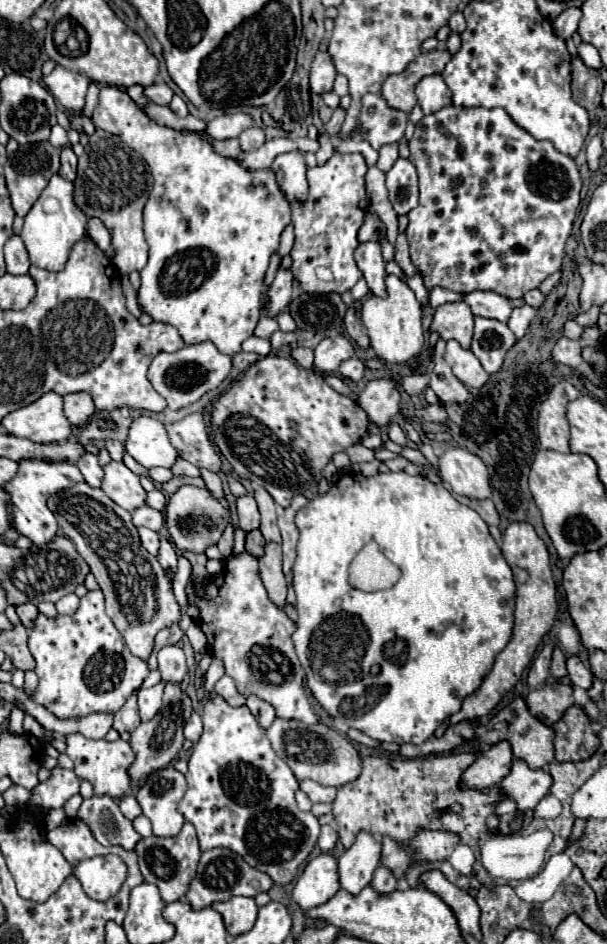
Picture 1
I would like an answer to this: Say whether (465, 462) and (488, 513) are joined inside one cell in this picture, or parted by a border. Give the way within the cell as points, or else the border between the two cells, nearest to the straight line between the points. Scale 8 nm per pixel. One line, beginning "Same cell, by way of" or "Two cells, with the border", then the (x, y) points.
Two cells, with the border (454, 494), (463, 497), (470, 497), (471, 499), (483, 500), (491, 498)

